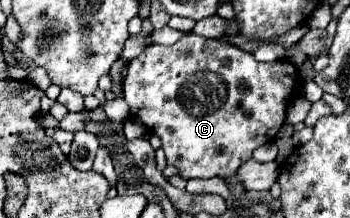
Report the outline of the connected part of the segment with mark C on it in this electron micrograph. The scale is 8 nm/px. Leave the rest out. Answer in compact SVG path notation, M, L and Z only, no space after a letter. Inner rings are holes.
M185 33L177 43L165 47L165 45L149 45L143 49L143 53L139 57L135 57L131 63L129 63L129 73L125 77L125 83L123 83L123 93L125 93L125 101L127 105L131 107L131 115L133 119L141 121L151 133L157 133L163 141L163 151L167 155L167 163L177 167L179 169L179 175L183 179L191 179L191 177L199 177L199 179L209 179L209 177L221 177L227 187L231 189L231 195L233 197L239 197L243 193L243 185L235 181L235 173L237 169L241 167L241 163L249 161L251 159L251 153L259 147L259 145L265 145L269 141L273 141L285 121L285 109L287 105L293 101L293 97L297 95L297 89L299 89L299 77L297 77L297 71L293 67L293 63L289 61L273 61L273 63L259 63L255 61L255 57L247 51L241 51L239 47L227 43L227 41L221 41L221 39L203 39L195 33Z

